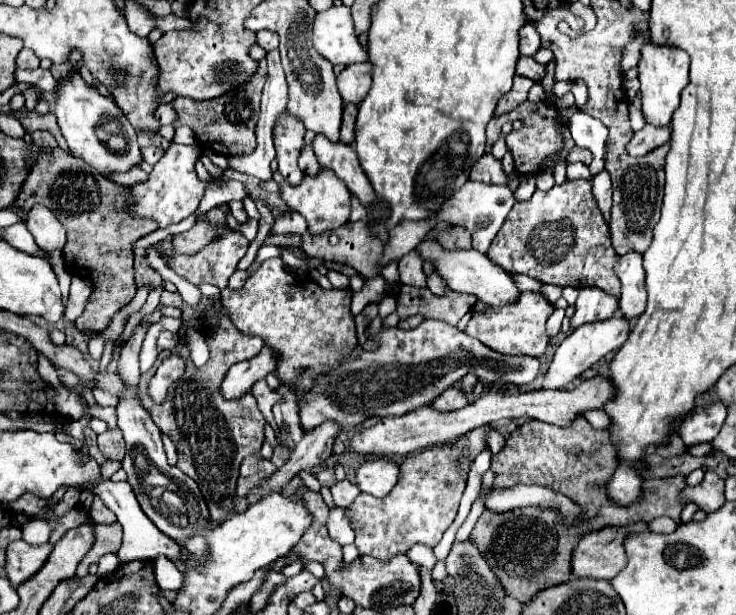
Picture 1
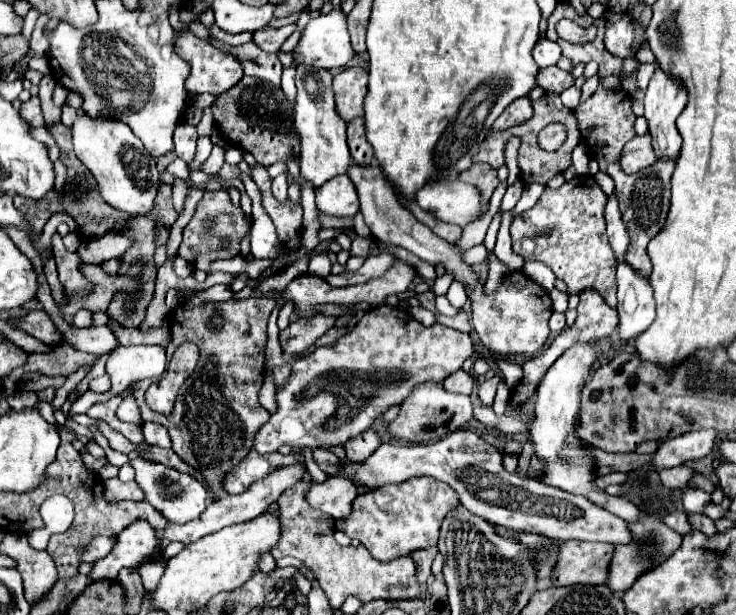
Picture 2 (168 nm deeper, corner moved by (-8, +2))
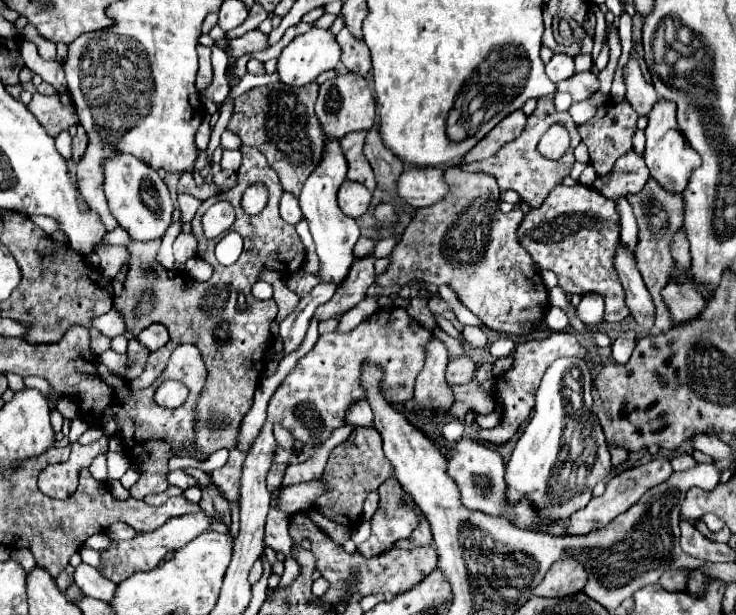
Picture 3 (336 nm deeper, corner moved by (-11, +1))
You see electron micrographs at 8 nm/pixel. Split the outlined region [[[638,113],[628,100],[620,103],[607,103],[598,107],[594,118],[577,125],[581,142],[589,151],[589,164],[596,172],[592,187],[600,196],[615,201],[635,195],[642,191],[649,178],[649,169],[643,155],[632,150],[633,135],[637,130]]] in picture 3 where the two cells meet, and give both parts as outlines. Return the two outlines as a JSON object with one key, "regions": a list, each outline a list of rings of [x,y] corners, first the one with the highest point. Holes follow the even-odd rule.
{"regions":[[[[628,100],[620,103],[607,103],[598,107],[594,118],[577,125],[581,142],[586,145],[589,151],[589,164],[595,169],[596,176],[601,176],[613,169],[616,160],[632,150],[633,135],[637,130],[638,113],[634,111]]],[[[630,150],[616,160],[610,173],[596,176],[592,187],[600,196],[615,201],[642,191],[649,178],[649,169],[643,155]]]]}

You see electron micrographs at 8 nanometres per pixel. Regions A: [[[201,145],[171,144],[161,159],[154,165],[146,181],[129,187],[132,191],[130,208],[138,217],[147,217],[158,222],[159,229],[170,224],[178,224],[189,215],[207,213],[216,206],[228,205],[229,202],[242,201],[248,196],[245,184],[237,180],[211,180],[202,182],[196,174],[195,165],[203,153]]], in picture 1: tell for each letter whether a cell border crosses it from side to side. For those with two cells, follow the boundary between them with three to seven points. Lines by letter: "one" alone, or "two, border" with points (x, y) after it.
A: two, border (210, 182), (199, 200), (196, 213)

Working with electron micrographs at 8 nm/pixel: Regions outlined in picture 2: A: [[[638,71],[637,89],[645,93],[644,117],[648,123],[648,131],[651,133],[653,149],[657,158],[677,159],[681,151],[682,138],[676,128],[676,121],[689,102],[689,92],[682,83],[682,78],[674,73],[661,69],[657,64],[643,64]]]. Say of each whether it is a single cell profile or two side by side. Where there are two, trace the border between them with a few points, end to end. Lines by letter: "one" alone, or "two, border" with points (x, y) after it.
A: two, border (657, 65), (650, 78), (644, 91)

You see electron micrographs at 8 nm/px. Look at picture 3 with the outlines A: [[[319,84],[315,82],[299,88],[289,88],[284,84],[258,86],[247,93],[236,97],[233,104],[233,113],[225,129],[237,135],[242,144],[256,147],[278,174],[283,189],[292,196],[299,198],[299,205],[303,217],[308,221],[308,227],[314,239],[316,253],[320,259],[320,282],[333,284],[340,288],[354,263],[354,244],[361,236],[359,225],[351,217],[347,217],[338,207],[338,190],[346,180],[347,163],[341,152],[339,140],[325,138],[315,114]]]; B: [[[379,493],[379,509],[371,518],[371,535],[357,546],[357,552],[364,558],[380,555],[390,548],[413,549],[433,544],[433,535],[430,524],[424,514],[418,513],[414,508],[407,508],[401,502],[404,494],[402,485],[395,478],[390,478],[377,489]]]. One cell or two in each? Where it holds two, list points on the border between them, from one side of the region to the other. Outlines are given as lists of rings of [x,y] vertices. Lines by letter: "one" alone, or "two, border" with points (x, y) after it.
A: two, border (325, 138), (323, 157), (304, 182), (299, 192), (299, 197)
B: two, border (420, 514), (416, 525), (409, 535), (399, 538), (392, 547)

